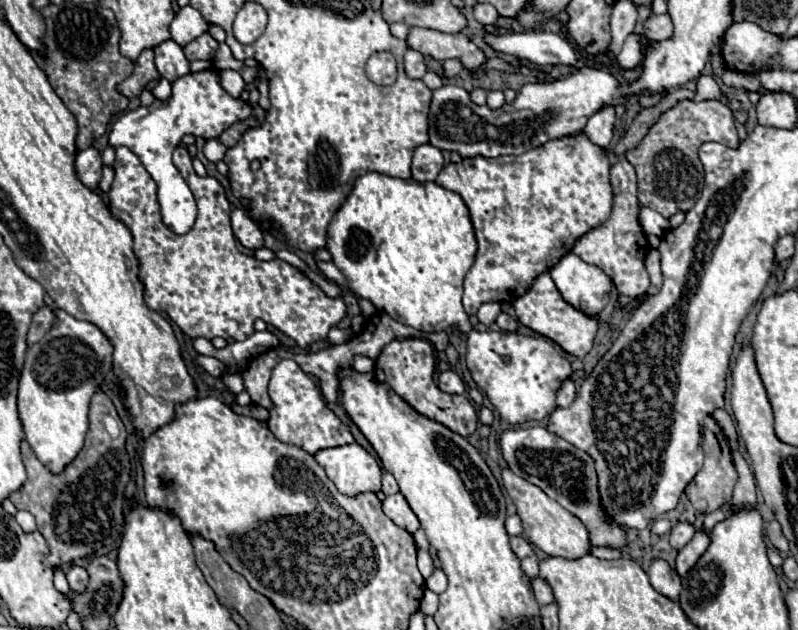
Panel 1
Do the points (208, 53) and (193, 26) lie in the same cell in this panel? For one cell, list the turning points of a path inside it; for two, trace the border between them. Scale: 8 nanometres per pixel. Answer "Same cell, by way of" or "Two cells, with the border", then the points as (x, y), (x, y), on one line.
Two cells, with the border (183, 47), (185, 47), (186, 45), (194, 41), (196, 38), (199, 38), (202, 34), (205, 34), (208, 31)

